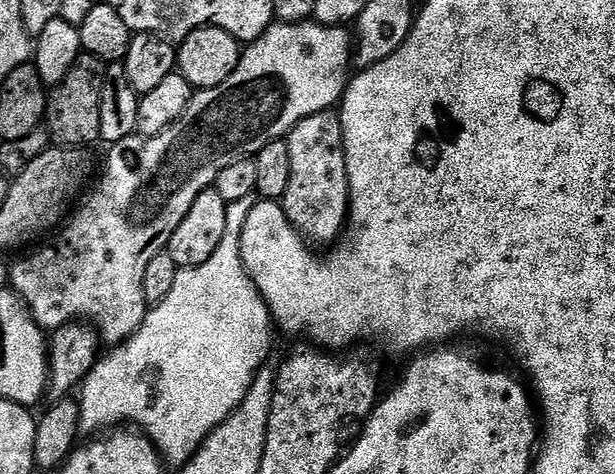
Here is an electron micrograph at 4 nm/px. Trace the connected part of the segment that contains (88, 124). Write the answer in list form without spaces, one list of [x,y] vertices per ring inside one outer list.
[[[83,53],[72,65],[68,77],[60,81],[49,92],[46,101],[44,126],[50,132],[50,138],[62,149],[86,149],[89,143],[97,144],[100,133],[100,101],[106,80],[107,64],[95,55]]]

